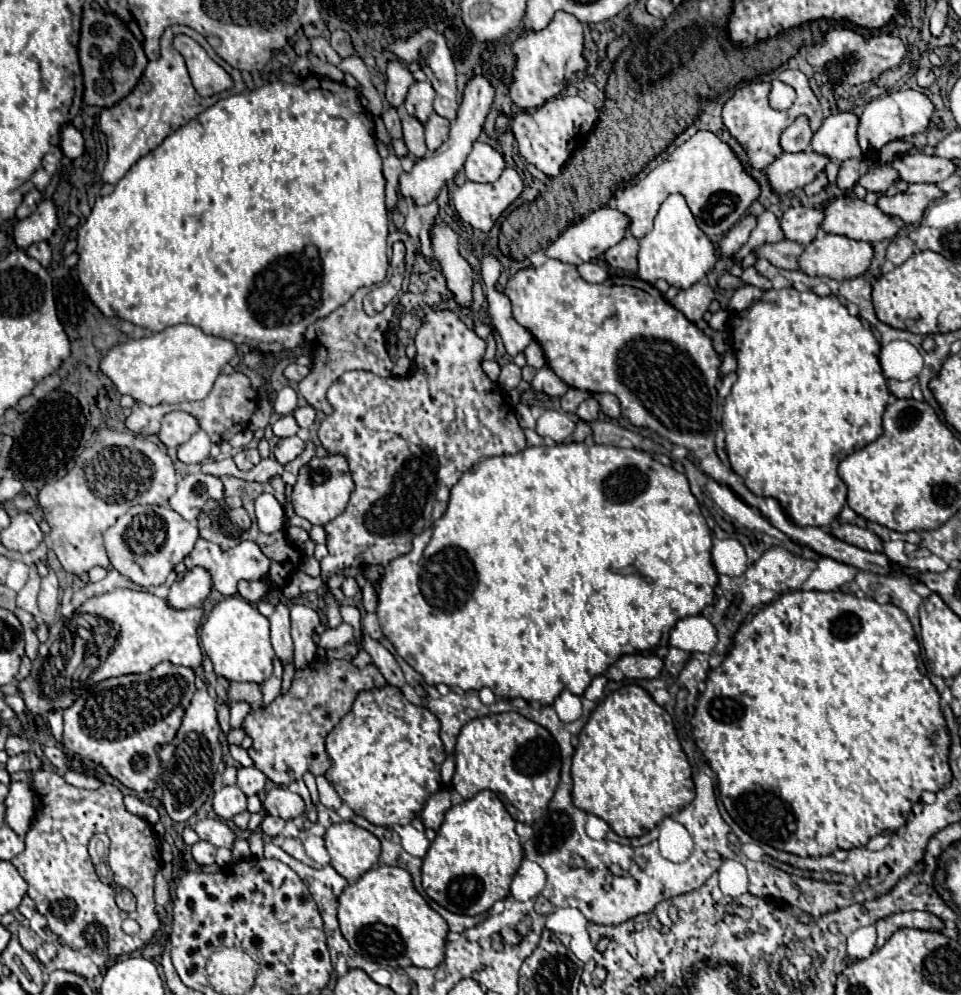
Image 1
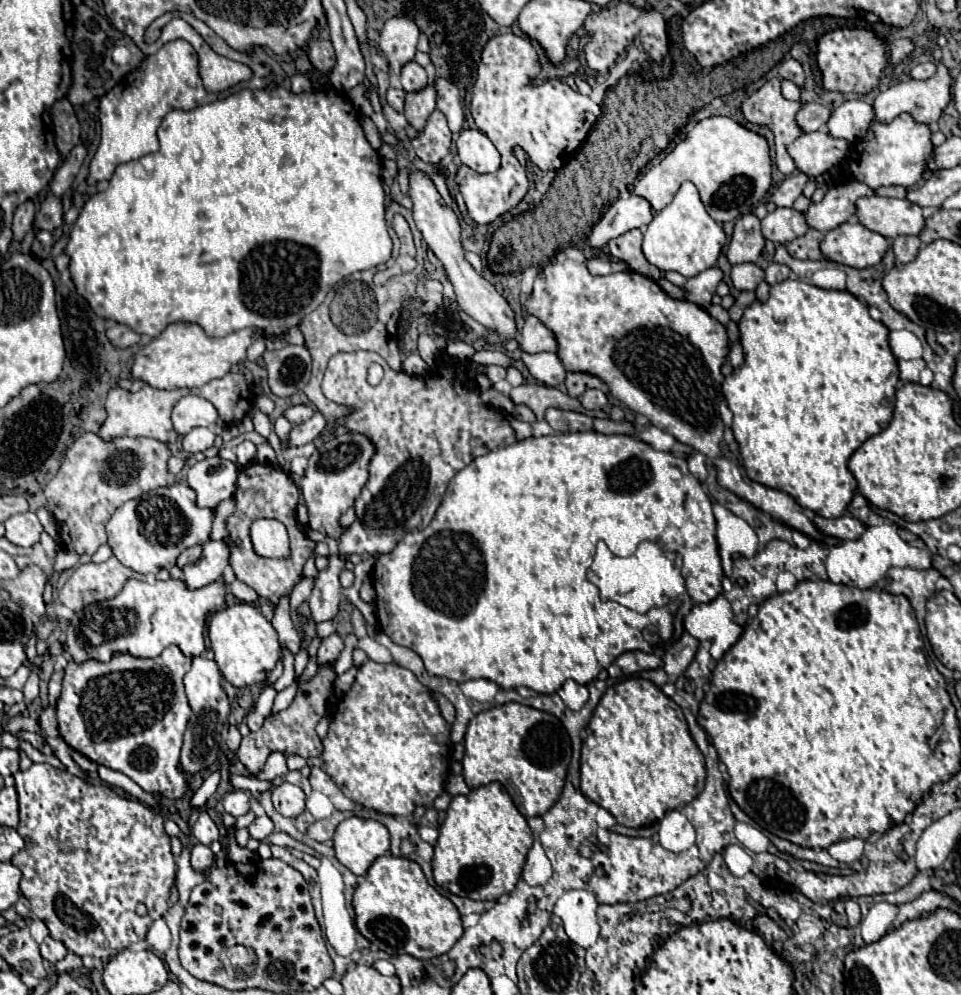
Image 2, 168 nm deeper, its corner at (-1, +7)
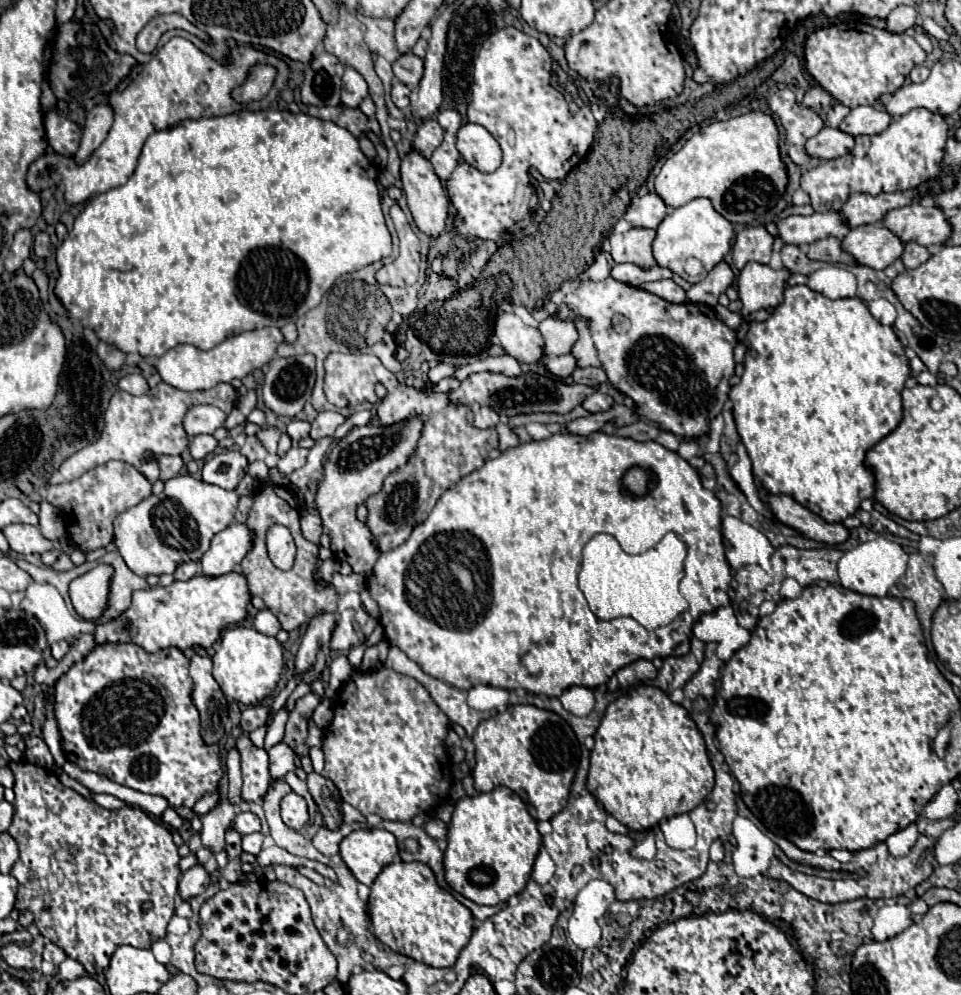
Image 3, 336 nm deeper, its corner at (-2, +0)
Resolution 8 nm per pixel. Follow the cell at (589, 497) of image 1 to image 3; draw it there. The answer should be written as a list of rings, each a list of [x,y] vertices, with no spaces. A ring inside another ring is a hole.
[[[602,431],[592,433],[588,437],[580,437],[580,435],[570,435],[570,433],[556,433],[550,439],[544,441],[530,441],[530,443],[520,443],[518,447],[512,447],[508,451],[502,451],[502,455],[498,459],[488,459],[480,469],[472,471],[470,475],[462,477],[454,487],[450,487],[434,505],[432,515],[428,515],[428,519],[420,525],[414,527],[410,539],[388,551],[382,553],[374,565],[372,575],[368,577],[368,591],[372,595],[372,599],[378,603],[380,607],[380,625],[384,629],[384,635],[388,639],[390,645],[402,649],[412,661],[416,661],[424,673],[450,683],[458,689],[470,689],[472,685],[484,683],[484,685],[492,685],[492,687],[502,687],[502,689],[524,689],[524,691],[532,691],[536,695],[546,695],[546,697],[560,697],[566,687],[572,685],[582,685],[582,687],[598,687],[608,683],[608,679],[622,667],[638,661],[638,659],[652,659],[670,657],[670,653],[680,647],[680,655],[688,653],[690,647],[690,635],[692,635],[692,625],[698,621],[698,617],[702,613],[714,611],[720,607],[728,606],[728,587],[732,581],[732,573],[730,573],[730,565],[726,561],[725,547],[722,533],[720,533],[720,501],[714,497],[712,491],[702,487],[702,481],[698,477],[698,471],[692,469],[688,465],[688,461],[684,461],[682,457],[678,457],[674,451],[664,449],[660,443],[654,441],[634,441],[634,439],[622,439],[616,435],[606,435]],[[636,465],[636,495],[632,489],[628,489],[628,485],[624,483],[624,477],[628,473],[630,467]],[[668,531],[676,533],[680,541],[684,541],[690,549],[690,567],[682,579],[682,593],[690,595],[692,599],[692,623],[690,623],[690,611],[678,615],[670,625],[658,627],[656,631],[648,631],[644,629],[638,621],[634,621],[632,617],[618,617],[612,621],[598,621],[598,617],[590,611],[586,597],[582,595],[582,591],[578,589],[578,571],[580,571],[580,563],[582,563],[582,549],[586,545],[586,541],[590,541],[590,537],[598,535],[598,533],[610,533],[612,537],[616,537],[616,541],[622,545],[622,549],[630,555],[638,555],[644,553],[646,547],[654,545],[654,539],[662,539]]]

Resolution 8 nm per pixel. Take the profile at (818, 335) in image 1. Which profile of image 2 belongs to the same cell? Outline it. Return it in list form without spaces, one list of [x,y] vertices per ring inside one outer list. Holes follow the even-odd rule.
[[[783,280],[775,286],[771,286],[771,294],[769,300],[765,304],[755,302],[753,306],[749,306],[743,314],[743,318],[739,320],[739,336],[741,336],[741,346],[743,346],[743,354],[745,354],[745,362],[743,366],[735,368],[731,376],[725,378],[723,382],[723,394],[725,400],[733,412],[733,434],[735,440],[739,444],[741,450],[741,458],[743,458],[743,466],[745,472],[751,480],[767,486],[767,488],[775,488],[781,492],[787,492],[789,496],[793,496],[793,500],[801,506],[801,508],[809,508],[815,514],[821,514],[825,518],[837,518],[841,514],[845,514],[847,506],[853,500],[853,494],[857,490],[857,480],[853,478],[847,462],[851,458],[851,454],[871,436],[879,434],[881,430],[885,430],[891,422],[893,416],[893,406],[895,406],[895,390],[897,390],[897,382],[899,382],[899,368],[897,368],[897,360],[889,348],[887,336],[889,330],[883,322],[877,322],[869,316],[869,308],[859,302],[853,294],[849,292],[841,292],[841,290],[823,290],[817,288],[813,284],[807,284],[803,280]]]

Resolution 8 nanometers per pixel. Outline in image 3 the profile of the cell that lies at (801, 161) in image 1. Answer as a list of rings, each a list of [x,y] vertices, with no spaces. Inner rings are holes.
[[[824,127],[816,137],[806,141],[808,155],[822,159],[822,161],[838,159],[838,157],[850,153],[852,147],[854,147],[852,135],[842,133],[840,129],[830,129],[830,127]]]

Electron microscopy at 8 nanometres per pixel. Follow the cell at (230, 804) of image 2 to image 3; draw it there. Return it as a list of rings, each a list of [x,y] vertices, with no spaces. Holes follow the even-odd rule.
[[[242,811],[234,817],[234,831],[238,831],[240,835],[256,833],[256,831],[260,831],[260,819],[250,811]]]

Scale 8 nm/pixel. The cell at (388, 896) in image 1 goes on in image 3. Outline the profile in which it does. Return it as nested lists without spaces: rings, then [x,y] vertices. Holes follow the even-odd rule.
[[[394,861],[380,871],[370,887],[368,911],[372,933],[386,949],[430,967],[452,967],[472,935],[472,913],[438,887],[428,865],[416,861]]]

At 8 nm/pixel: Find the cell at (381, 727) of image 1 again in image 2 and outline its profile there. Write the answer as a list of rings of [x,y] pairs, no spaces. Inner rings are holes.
[[[367,660],[365,664],[359,666],[351,690],[341,698],[341,702],[337,706],[337,712],[331,718],[329,732],[327,732],[327,738],[323,740],[323,746],[325,746],[325,750],[321,754],[321,770],[325,770],[329,774],[329,778],[341,788],[341,792],[347,798],[351,798],[353,802],[357,802],[357,804],[361,804],[365,808],[373,808],[377,812],[391,814],[391,816],[405,816],[405,818],[409,818],[415,812],[417,806],[433,806],[433,800],[437,796],[441,796],[443,790],[445,790],[445,782],[447,782],[447,776],[449,776],[449,746],[451,746],[451,740],[449,740],[449,724],[443,720],[441,710],[439,710],[439,704],[433,698],[431,690],[427,686],[423,686],[411,670],[401,668],[397,664],[379,664],[379,662]]]

